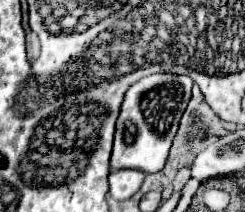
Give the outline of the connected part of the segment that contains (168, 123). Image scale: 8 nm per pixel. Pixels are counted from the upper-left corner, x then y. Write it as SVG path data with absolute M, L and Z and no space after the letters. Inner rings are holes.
M155 73L127 89L117 119L111 169L141 169L145 173L155 173L165 167L179 119L191 99L191 83L189 75Z

